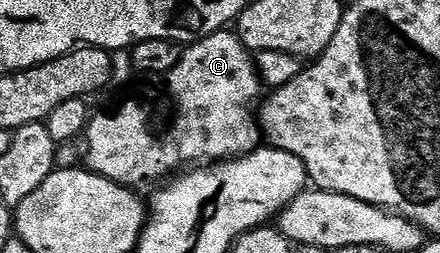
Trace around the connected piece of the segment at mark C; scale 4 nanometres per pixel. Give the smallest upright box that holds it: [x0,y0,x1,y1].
[86,29,262,188]

